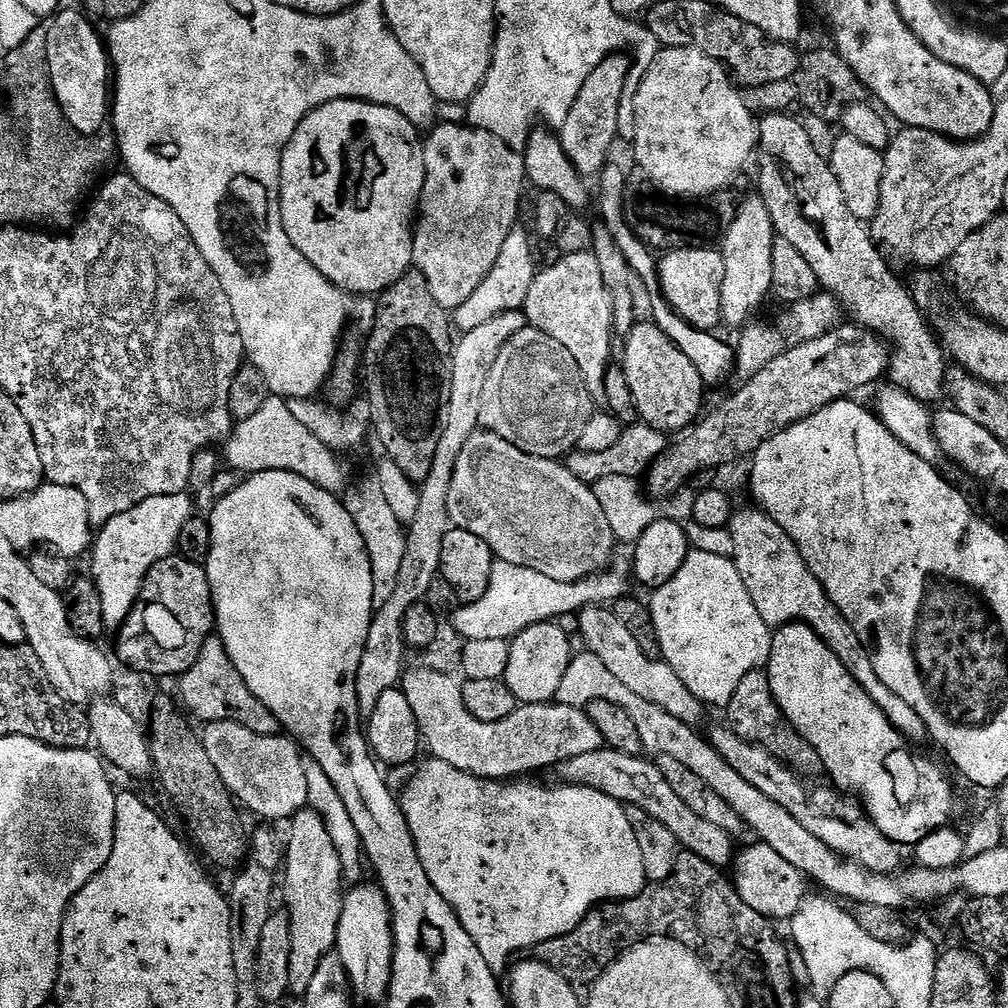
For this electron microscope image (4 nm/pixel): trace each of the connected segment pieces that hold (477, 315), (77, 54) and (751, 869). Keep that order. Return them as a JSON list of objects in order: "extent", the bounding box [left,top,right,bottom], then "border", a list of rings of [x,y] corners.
[{"extent":[453,230,538,333],"border":[[[514,230],[506,240],[506,246],[498,256],[498,262],[494,264],[494,270],[483,280],[482,286],[471,295],[470,298],[453,311],[453,325],[461,333],[474,330],[498,314],[521,311],[533,288],[533,280],[538,271],[536,254],[526,233]]]},{"extent":[48,22,112,132],"border":[[[94,22],[88,28],[56,28],[56,32],[52,32],[52,44],[48,44],[48,52],[52,52],[52,76],[56,76],[56,92],[60,92],[60,100],[64,100],[68,116],[72,116],[72,124],[76,124],[76,128],[84,128],[84,132],[92,132],[92,128],[96,128],[96,124],[110,114],[112,63],[103,35],[101,32],[99,34]]]},{"extent":[735,842,809,922],"border":[[[759,842],[753,843],[753,848],[748,848],[739,853],[735,876],[735,888],[740,892],[741,898],[748,906],[752,906],[758,913],[767,916],[773,922],[791,921],[792,917],[800,913],[806,897],[809,895],[808,884],[804,873],[799,872],[778,850]]]}]

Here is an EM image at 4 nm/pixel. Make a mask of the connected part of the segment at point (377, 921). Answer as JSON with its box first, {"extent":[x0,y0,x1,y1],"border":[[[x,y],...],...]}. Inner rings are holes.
{"extent":[335,883,397,1001],"border":[[[375,883],[360,884],[344,898],[342,922],[338,928],[335,951],[348,973],[353,989],[368,1000],[383,1001],[389,995],[397,952],[394,911],[388,893]]]}

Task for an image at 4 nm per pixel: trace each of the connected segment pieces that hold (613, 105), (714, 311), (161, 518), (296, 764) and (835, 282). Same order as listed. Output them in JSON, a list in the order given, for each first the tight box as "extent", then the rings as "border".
[{"extent":[558,54,632,178],"border":[[[617,54],[601,62],[598,70],[594,70],[584,83],[584,89],[578,94],[566,122],[558,130],[568,157],[585,178],[603,173],[604,165],[611,157],[608,155],[616,144],[616,135],[620,132],[620,111],[624,108],[624,91],[628,88],[628,75],[632,72],[632,64],[626,57]]]},{"extent":[659,247,726,332],"border":[[[715,247],[676,248],[659,261],[659,269],[663,293],[685,321],[702,331],[710,332],[721,327],[724,319],[722,288],[726,274],[723,251]]]},{"extent":[91,492,194,626],"border":[[[179,492],[173,496],[155,496],[146,498],[146,502],[138,502],[134,510],[126,510],[126,514],[118,514],[114,518],[103,521],[101,530],[94,540],[91,549],[92,572],[101,594],[102,612],[109,626],[120,626],[132,613],[140,591],[144,589],[144,579],[158,562],[173,555],[177,551],[182,534],[182,526],[194,515],[191,495]]]},{"extent":[202,720,309,821],"border":[[[229,720],[208,724],[205,729],[202,739],[210,762],[214,762],[228,789],[249,813],[268,820],[287,821],[309,807],[306,756],[295,739],[284,734],[254,734],[246,725]]]},{"extent":[785,168,948,404],"border":[[[832,168],[826,170],[826,174],[828,178],[820,186],[820,190],[826,194],[822,194],[822,198],[820,196],[812,198],[812,200],[818,200],[816,202],[818,208],[814,208],[814,202],[812,202],[812,210],[806,214],[806,220],[796,220],[796,230],[790,230],[788,232],[790,236],[787,236],[785,241],[790,242],[794,250],[798,250],[798,254],[802,254],[806,262],[810,262],[810,266],[814,266],[814,274],[818,274],[821,289],[832,293],[847,306],[847,309],[849,306],[856,312],[855,323],[862,328],[868,328],[871,332],[879,333],[894,345],[888,375],[891,383],[895,387],[907,390],[920,401],[932,404],[940,396],[943,397],[947,389],[946,358],[948,359],[948,356],[945,347],[934,333],[933,325],[929,321],[928,324],[924,321],[924,316],[920,313],[923,312],[921,305],[916,303],[916,297],[910,291],[909,285],[907,288],[896,277],[895,270],[888,265],[889,257],[874,239],[873,229],[865,221],[860,220],[858,214],[854,214],[854,210],[850,210],[846,194],[842,192],[842,182],[838,182],[834,170]]]}]

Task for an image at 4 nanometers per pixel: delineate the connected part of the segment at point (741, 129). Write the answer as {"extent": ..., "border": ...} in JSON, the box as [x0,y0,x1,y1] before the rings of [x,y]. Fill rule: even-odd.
{"extent":[636,47,760,197],"border":[[[665,47],[647,65],[645,72],[648,73],[636,96],[636,108],[640,111],[640,133],[636,136],[637,162],[644,167],[645,174],[661,188],[659,191],[669,197],[708,196],[711,192],[722,191],[747,166],[752,152],[754,156],[757,151],[760,139],[757,117],[748,108],[729,69],[700,48]]]}

